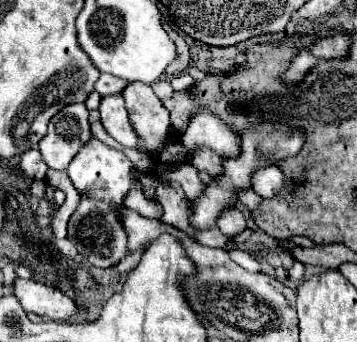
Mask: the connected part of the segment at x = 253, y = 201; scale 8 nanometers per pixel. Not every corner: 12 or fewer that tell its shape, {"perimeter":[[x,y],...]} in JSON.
{"perimeter":[[252,189],[239,192],[239,200],[248,209],[255,209],[262,198]]}

